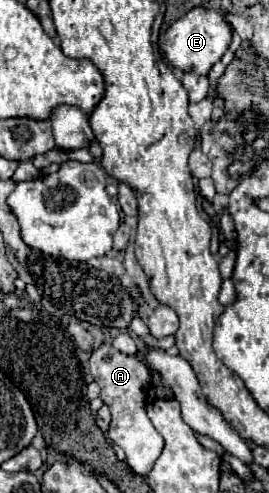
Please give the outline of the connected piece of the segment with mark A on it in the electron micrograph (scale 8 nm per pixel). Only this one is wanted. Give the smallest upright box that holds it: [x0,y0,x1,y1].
[90,344,164,476]

